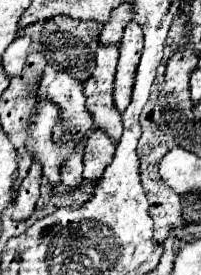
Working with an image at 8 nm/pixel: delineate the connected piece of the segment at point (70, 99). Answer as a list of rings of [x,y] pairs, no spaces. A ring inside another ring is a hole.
[[[58,71],[56,79],[48,85],[46,91],[48,91],[48,97],[62,109],[62,119],[66,121],[64,127],[54,127],[54,139],[56,139],[56,141],[62,141],[62,139],[66,139],[66,137],[76,137],[76,139],[80,139],[80,143],[84,143],[86,133],[88,133],[88,129],[92,127],[92,117],[90,117],[90,113],[86,111],[86,105],[84,105],[86,97],[84,97],[84,93],[82,93],[82,83],[76,81],[70,73]]]

